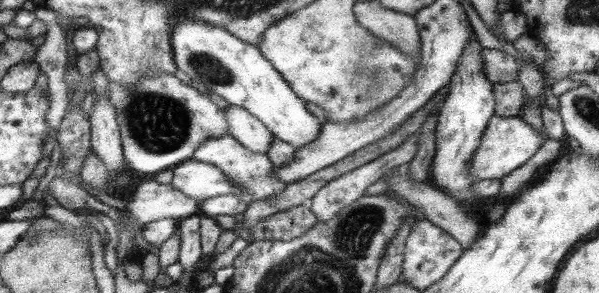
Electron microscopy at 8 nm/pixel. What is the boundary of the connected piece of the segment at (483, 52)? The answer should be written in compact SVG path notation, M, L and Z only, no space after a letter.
M483 48L479 51L479 57L483 61L483 73L492 85L516 81L519 63L515 61L514 57L495 49Z

